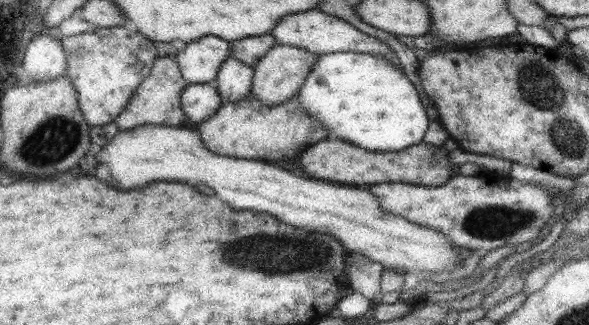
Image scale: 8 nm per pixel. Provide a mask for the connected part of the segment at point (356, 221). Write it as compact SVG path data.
M158 124L140 125L124 131L118 130L110 141L102 146L96 160L108 166L108 172L116 180L120 190L132 190L134 186L148 186L150 182L160 182L160 180L162 182L186 182L190 186L202 184L202 186L212 188L216 196L234 210L251 210L270 214L280 222L294 228L329 234L339 240L346 250L362 254L374 262L379 262L385 268L408 272L426 270L426 272L438 274L444 270L448 272L456 268L464 259L455 254L453 251L455 244L452 244L443 234L426 226L408 222L401 216L384 212L379 207L378 199L366 187L332 183L311 177L298 177L281 167L276 168L264 162L256 162L256 159L212 154L210 150L204 148L199 132L186 127Z

